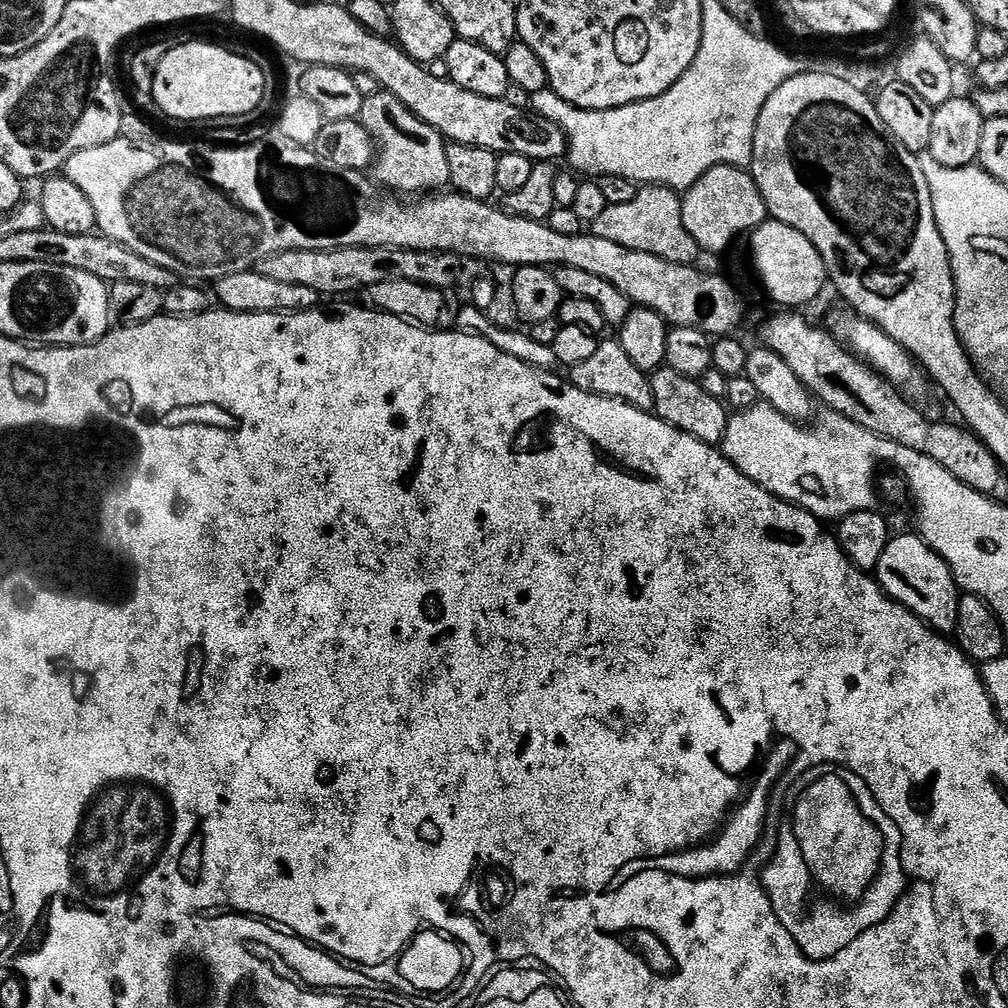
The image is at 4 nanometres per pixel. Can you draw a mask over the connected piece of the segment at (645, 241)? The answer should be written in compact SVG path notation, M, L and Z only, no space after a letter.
M662 184L641 187L632 201L622 202L622 206L610 204L606 210L602 210L602 214L598 214L598 218L591 221L591 235L606 238L606 242L618 242L618 246L626 246L626 250L642 250L675 264L695 265L696 259L702 256L702 249L697 246L690 230L686 230L686 222L682 220L681 199L681 193L677 189L665 188Z

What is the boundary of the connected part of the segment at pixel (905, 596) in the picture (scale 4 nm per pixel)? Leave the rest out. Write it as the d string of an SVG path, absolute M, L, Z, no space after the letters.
M893 535L886 550L882 550L882 562L878 562L874 575L879 580L884 595L906 606L935 632L955 633L962 592L956 587L956 579L952 577L948 563L925 542L923 536Z

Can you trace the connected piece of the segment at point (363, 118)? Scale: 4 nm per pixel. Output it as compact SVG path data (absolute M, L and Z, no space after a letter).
M378 91L364 98L358 117L374 141L374 179L396 194L432 194L449 187L450 165L446 163L448 144L434 126L422 122L394 94Z

